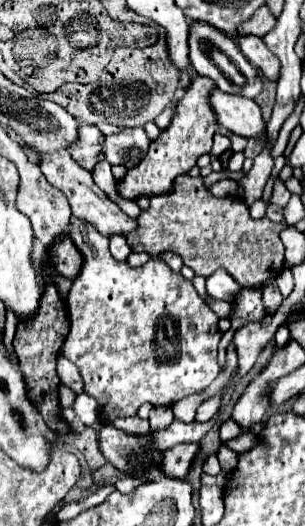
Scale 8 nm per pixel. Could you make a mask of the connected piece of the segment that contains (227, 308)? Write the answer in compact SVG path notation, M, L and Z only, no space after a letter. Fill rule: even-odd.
M213 297L209 298L206 303L220 318L229 316L231 311L231 303L216 300Z

